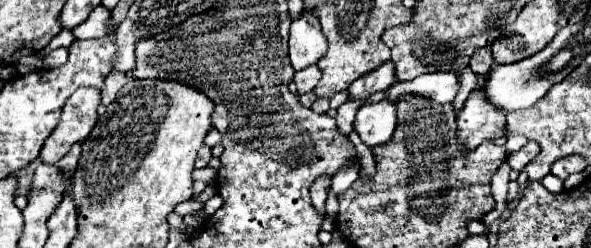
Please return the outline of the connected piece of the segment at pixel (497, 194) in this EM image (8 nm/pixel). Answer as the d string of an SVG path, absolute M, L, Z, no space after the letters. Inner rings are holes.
M504 161L491 180L491 192L494 200L496 201L496 207L485 215L481 222L486 228L490 228L491 224L501 217L502 213L507 209L506 198L508 194L509 173L511 171L507 161Z

